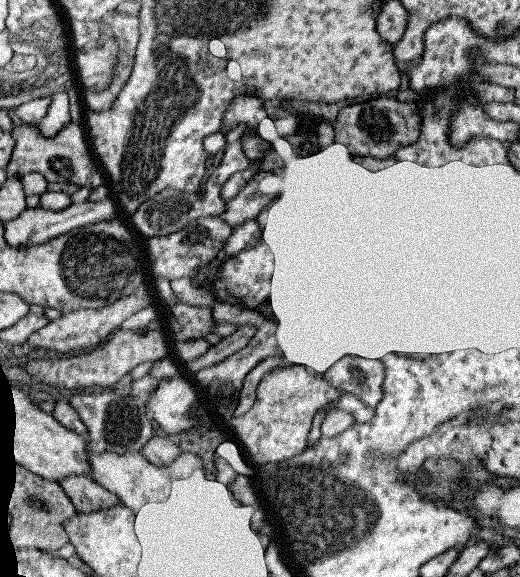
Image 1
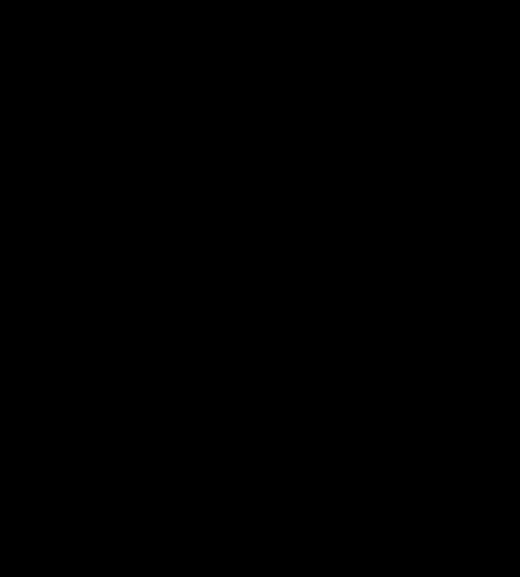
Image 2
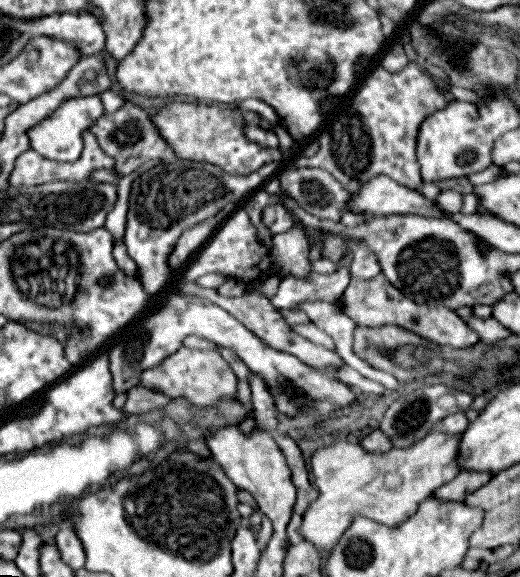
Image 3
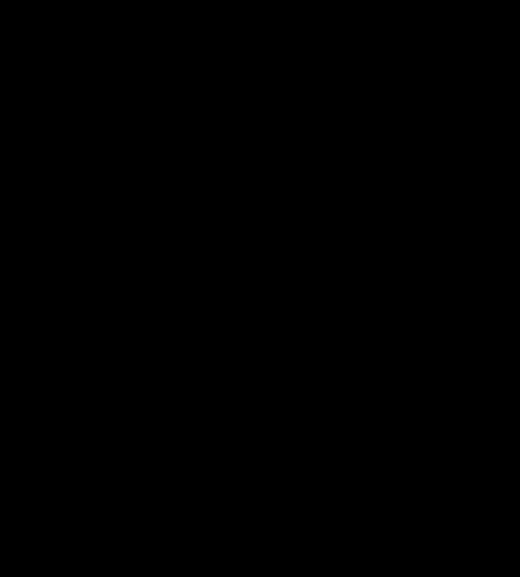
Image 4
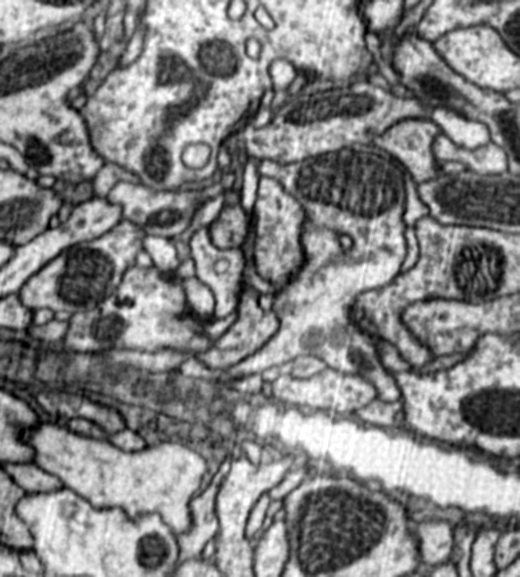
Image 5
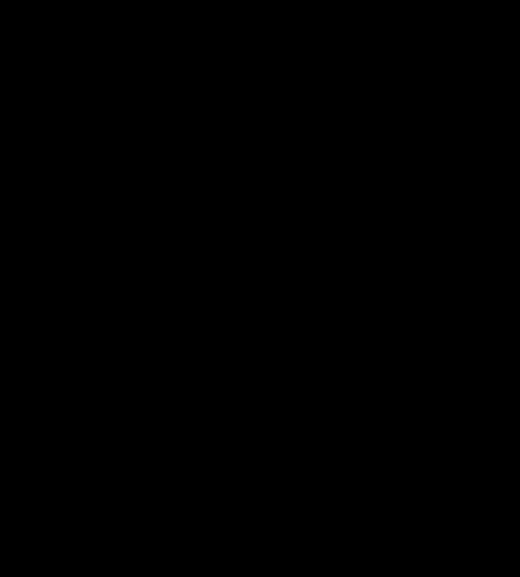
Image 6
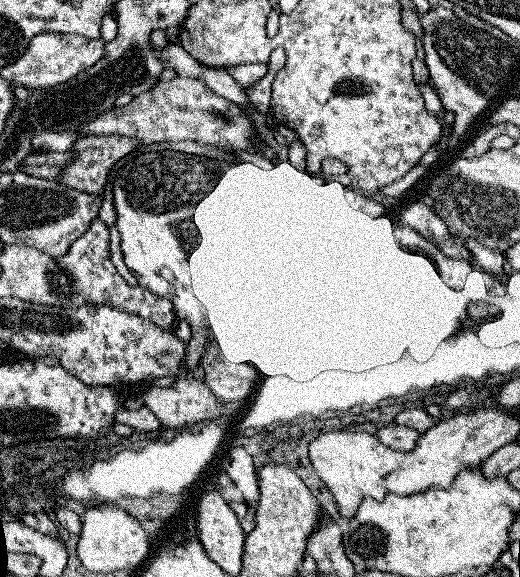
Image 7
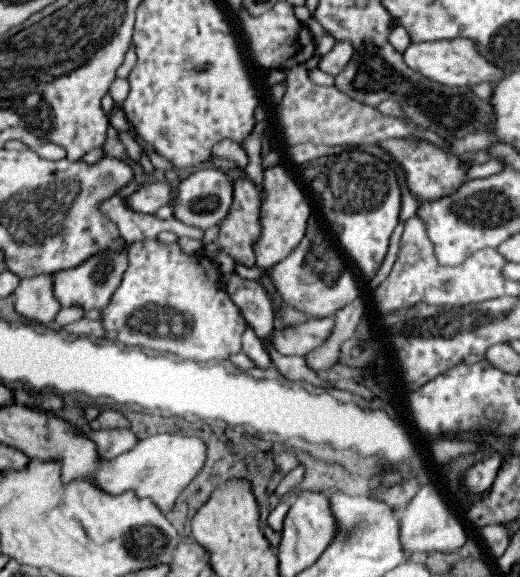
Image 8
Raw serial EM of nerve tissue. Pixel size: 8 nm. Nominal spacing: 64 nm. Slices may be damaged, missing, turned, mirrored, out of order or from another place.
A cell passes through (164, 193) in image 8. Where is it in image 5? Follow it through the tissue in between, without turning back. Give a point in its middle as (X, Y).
(89, 221)

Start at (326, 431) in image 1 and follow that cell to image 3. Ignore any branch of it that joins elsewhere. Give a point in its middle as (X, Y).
(138, 399)

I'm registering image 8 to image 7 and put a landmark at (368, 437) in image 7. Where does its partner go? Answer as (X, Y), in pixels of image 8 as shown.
(152, 439)

